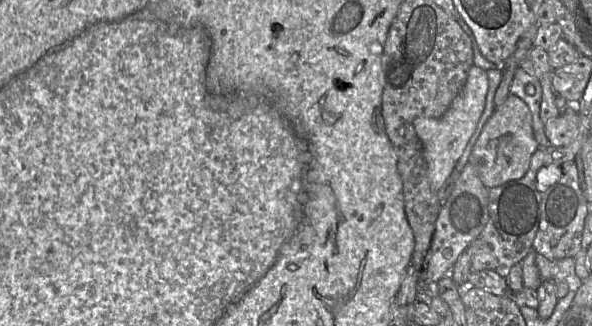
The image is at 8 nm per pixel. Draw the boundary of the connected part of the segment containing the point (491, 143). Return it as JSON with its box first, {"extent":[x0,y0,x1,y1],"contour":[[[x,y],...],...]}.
{"extent":[468,93,538,189],"contour":[[[509,93],[506,101],[495,109],[484,124],[468,162],[476,168],[482,183],[491,189],[523,177],[533,153],[538,148],[528,106],[519,97]]]}

